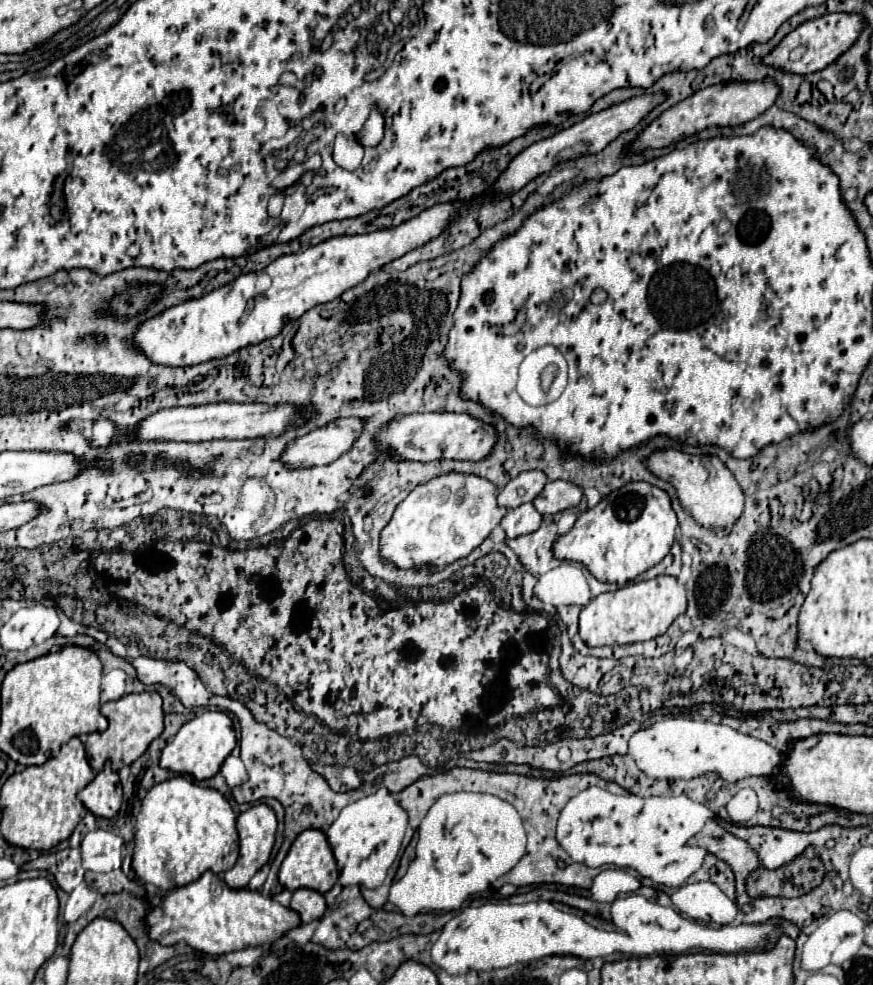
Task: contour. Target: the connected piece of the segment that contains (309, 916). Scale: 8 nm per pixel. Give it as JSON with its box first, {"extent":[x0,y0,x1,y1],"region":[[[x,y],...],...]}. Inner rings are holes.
{"extent":[289,889,325,925],"region":[[[297,889],[297,891],[293,891],[289,907],[295,913],[299,913],[299,919],[305,925],[309,921],[315,921],[315,919],[323,917],[325,897],[319,891],[313,891],[313,889]]]}

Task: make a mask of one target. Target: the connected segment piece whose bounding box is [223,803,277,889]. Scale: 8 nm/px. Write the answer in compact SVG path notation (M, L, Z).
M267 803L249 807L247 811L243 811L237 817L237 831L239 831L239 839L241 839L241 853L239 853L237 863L229 871L223 873L223 881L229 887L243 889L243 887L247 887L249 879L269 861L269 855L271 855L271 849L275 843L275 831L277 831L277 819L275 819L273 809Z

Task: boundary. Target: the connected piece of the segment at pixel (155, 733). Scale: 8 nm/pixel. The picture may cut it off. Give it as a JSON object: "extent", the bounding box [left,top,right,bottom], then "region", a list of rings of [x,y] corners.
{"extent":[85,691,163,773],"region":[[[143,691],[143,693],[129,693],[121,699],[107,701],[101,705],[101,713],[107,717],[109,727],[103,733],[91,733],[85,749],[89,765],[95,773],[99,773],[105,765],[105,761],[111,761],[115,771],[119,771],[123,765],[131,765],[143,751],[149,747],[149,743],[161,735],[163,731],[163,709],[161,709],[161,695],[157,691]]]}

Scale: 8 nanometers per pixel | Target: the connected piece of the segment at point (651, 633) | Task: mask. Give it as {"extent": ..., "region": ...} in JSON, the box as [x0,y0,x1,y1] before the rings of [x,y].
{"extent":[579,575,687,647],"region":[[[657,575],[647,581],[631,583],[617,591],[601,593],[581,609],[579,635],[589,647],[607,643],[635,643],[659,637],[687,609],[685,585],[673,575]]]}

